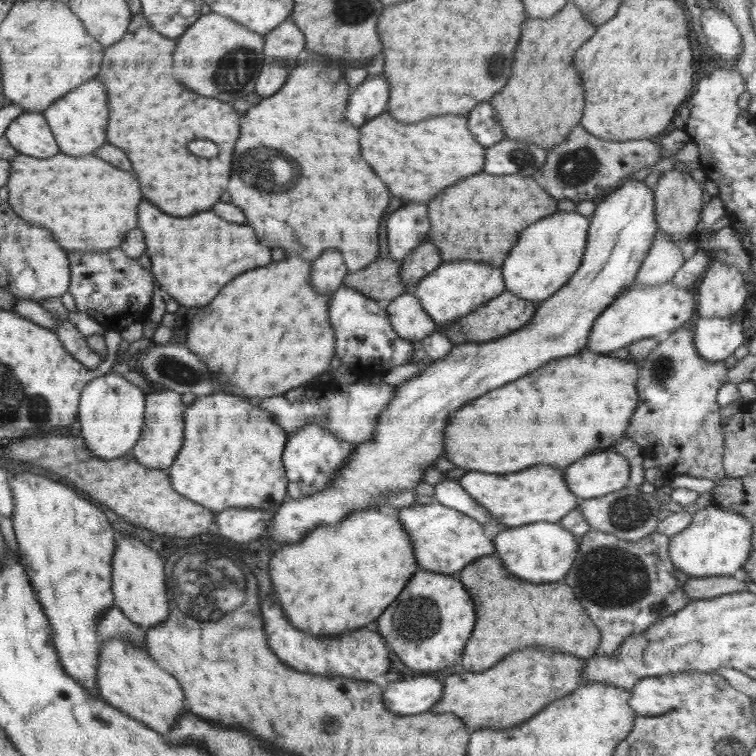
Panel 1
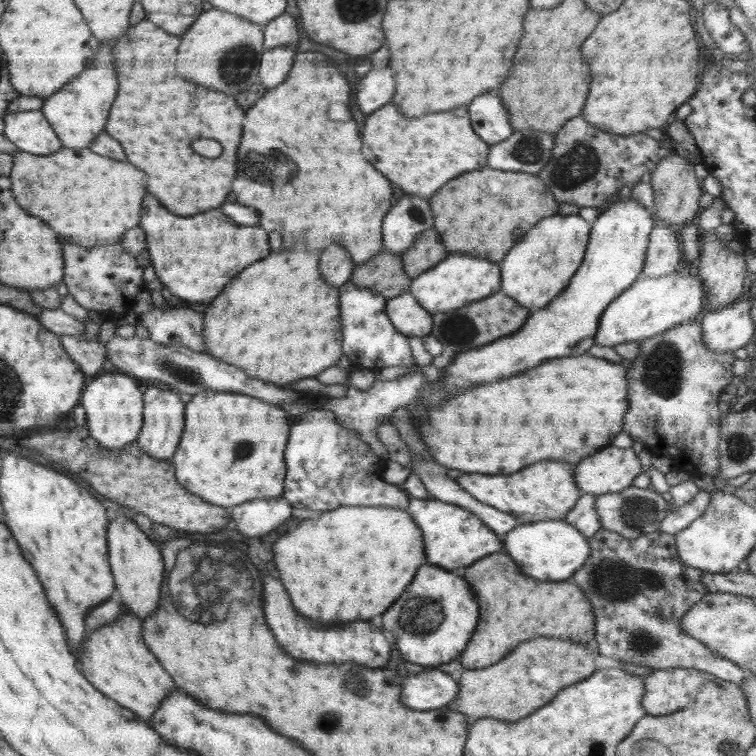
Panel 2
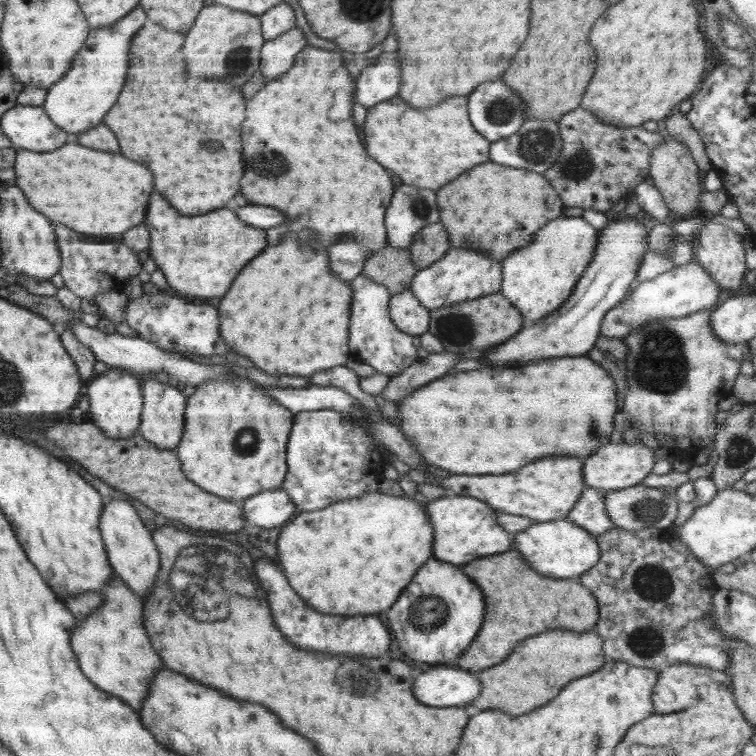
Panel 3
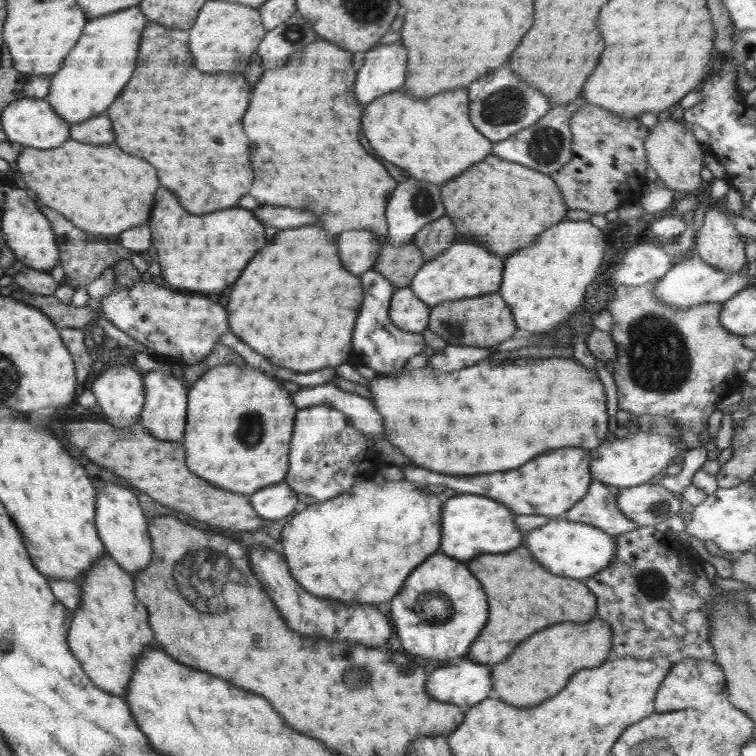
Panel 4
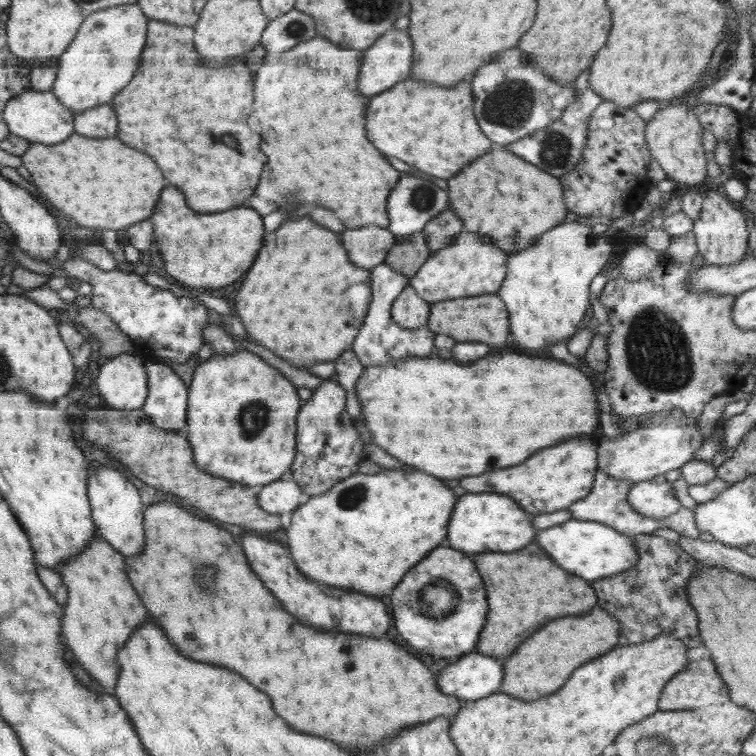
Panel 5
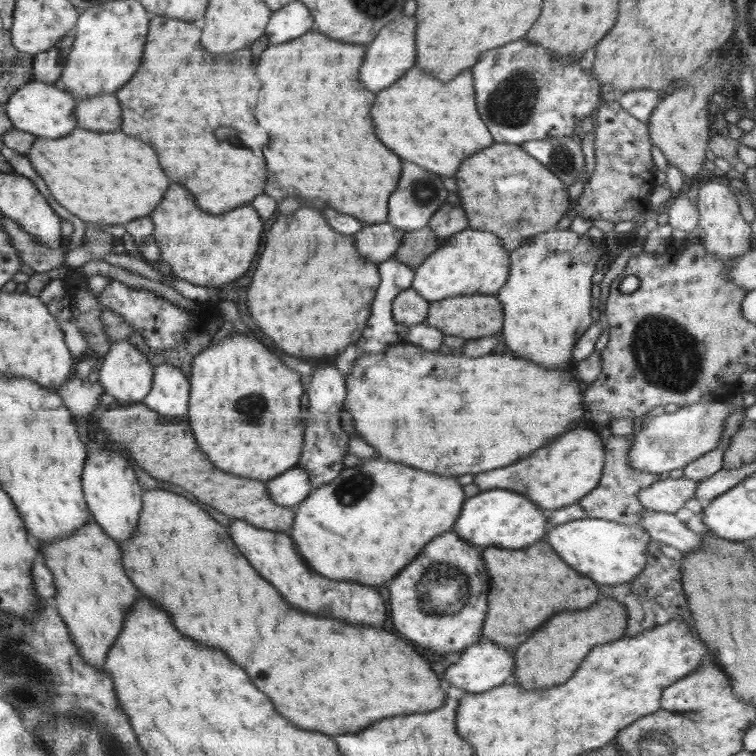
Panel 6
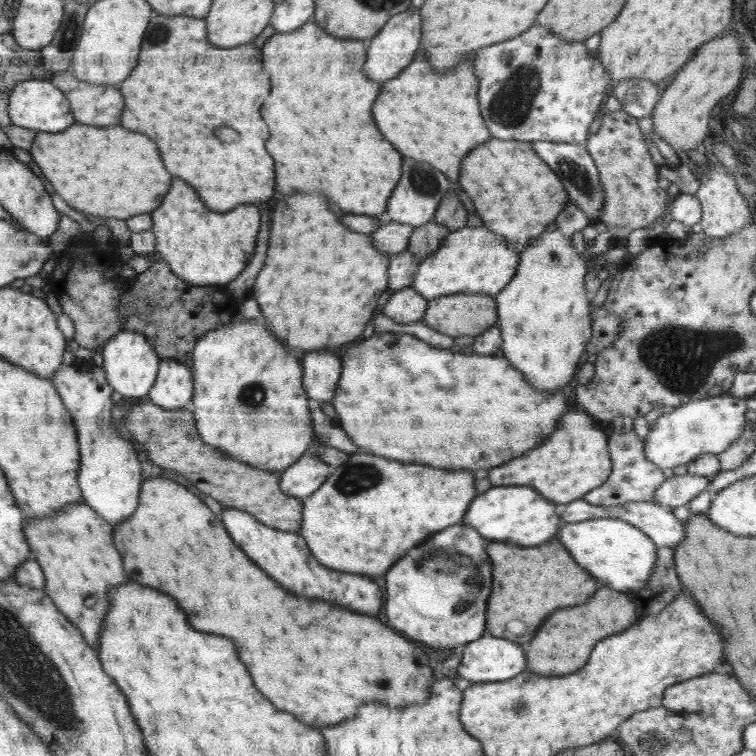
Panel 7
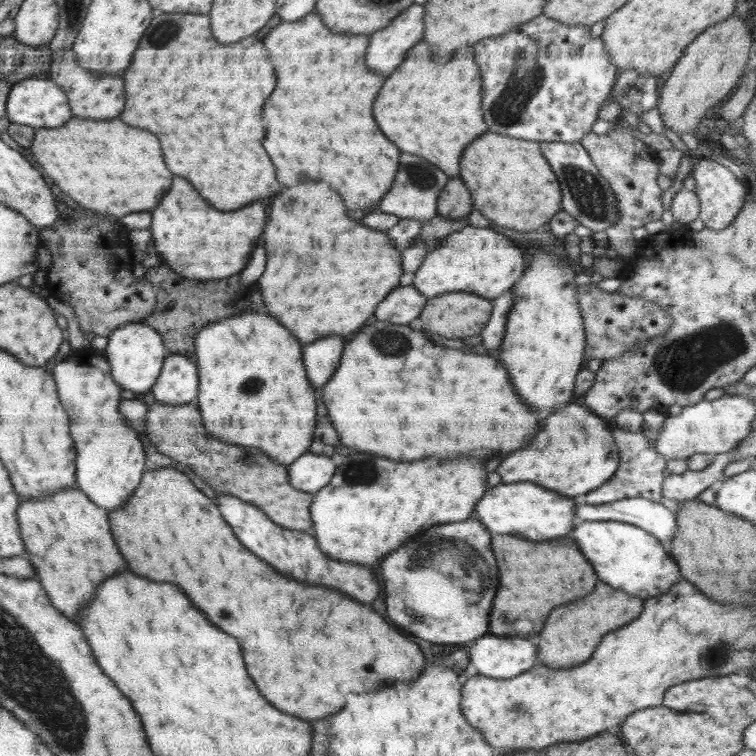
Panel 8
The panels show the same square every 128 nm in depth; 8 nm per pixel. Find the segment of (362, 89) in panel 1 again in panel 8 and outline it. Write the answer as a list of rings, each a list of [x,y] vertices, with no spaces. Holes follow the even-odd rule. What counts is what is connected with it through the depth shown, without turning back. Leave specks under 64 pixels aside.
[[[418,3],[403,10],[388,26],[369,35],[366,66],[385,77],[396,70],[406,52],[423,40],[424,8]]]

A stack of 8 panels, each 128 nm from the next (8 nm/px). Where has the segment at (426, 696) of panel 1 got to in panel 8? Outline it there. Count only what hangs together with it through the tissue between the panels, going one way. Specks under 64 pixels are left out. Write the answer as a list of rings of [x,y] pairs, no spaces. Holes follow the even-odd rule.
[[[482,636],[467,650],[470,662],[465,669],[468,678],[486,675],[509,679],[526,672],[536,664],[536,644],[528,638]]]

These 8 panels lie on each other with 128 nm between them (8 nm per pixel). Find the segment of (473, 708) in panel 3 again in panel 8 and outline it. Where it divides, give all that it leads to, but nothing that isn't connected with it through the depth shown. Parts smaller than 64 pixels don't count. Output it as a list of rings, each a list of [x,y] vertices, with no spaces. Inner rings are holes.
[[[599,580],[592,594],[552,610],[544,630],[540,632],[536,663],[567,669],[575,667],[576,662],[587,661],[605,635],[633,621],[644,607],[645,599],[617,590]]]

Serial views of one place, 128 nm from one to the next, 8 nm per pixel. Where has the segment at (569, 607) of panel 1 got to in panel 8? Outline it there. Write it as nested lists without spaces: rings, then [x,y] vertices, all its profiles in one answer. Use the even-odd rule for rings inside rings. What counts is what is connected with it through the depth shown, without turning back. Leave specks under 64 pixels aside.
[[[492,535],[492,550],[500,572],[500,590],[492,604],[490,632],[498,636],[534,636],[540,630],[530,630],[528,634],[518,634],[514,624],[522,618],[544,624],[546,616],[554,606],[574,602],[594,590],[599,579],[596,571],[582,555],[578,543],[568,536],[544,542],[528,542],[516,536]]]

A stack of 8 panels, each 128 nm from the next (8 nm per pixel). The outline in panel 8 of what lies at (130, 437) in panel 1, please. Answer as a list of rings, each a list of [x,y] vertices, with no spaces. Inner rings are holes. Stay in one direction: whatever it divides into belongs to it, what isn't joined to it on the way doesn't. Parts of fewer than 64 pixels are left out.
[[[132,321],[119,326],[108,337],[108,344],[102,351],[108,362],[112,379],[125,389],[145,394],[160,377],[164,359],[169,355],[164,347],[162,335],[155,328],[140,321]]]

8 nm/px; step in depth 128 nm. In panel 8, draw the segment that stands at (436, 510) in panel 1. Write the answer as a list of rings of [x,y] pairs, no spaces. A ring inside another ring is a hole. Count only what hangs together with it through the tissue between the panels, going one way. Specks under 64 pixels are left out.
[[[520,482],[520,484],[499,483],[492,487],[484,494],[484,498],[476,504],[476,512],[480,514],[480,518],[476,518],[490,530],[492,535],[516,534],[516,536],[524,536],[526,540],[544,540],[566,536],[574,528],[574,519],[576,516],[576,502],[574,497],[561,495],[553,490],[544,490],[538,484],[532,482]]]

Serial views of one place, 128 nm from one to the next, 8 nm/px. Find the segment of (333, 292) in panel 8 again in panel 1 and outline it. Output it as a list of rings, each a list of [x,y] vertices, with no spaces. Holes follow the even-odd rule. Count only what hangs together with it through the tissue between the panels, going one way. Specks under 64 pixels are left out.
[[[290,256],[282,262],[272,262],[268,266],[244,272],[236,276],[236,280],[228,282],[214,300],[194,315],[185,345],[208,365],[213,376],[224,381],[220,391],[236,395],[246,392],[246,398],[268,398],[285,394],[304,384],[313,384],[314,378],[328,368],[330,360],[336,354],[334,330],[328,322],[330,296],[314,292],[314,288],[310,286],[310,266],[310,260]]]

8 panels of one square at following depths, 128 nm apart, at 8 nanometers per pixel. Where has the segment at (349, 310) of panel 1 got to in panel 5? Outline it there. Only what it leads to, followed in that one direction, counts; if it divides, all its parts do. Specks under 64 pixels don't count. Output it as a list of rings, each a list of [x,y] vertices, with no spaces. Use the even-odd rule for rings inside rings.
[[[382,263],[370,269],[371,300],[370,310],[364,318],[360,332],[356,335],[351,349],[356,353],[358,360],[365,366],[384,365],[404,357],[428,357],[434,348],[436,333],[426,324],[420,328],[404,328],[396,324],[391,317],[391,308],[396,297],[409,285],[408,277],[394,271],[388,264]]]

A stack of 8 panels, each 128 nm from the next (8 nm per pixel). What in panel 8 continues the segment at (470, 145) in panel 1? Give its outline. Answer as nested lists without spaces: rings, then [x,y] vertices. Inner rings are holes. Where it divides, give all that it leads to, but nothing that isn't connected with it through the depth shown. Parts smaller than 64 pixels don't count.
[[[422,40],[410,48],[404,62],[386,77],[390,80],[384,82],[374,102],[374,118],[382,134],[402,152],[430,160],[449,177],[459,176],[458,162],[464,148],[487,130],[480,110],[482,75],[472,54],[473,47],[466,45],[456,49],[456,54],[442,64],[432,59],[431,48]]]

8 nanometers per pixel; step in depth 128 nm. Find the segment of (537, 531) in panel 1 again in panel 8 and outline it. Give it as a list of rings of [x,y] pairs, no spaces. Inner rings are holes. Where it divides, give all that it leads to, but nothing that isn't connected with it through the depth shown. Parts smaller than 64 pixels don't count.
[[[616,520],[582,522],[569,533],[596,571],[597,578],[617,590],[647,599],[669,592],[682,579],[678,563],[646,530]]]

